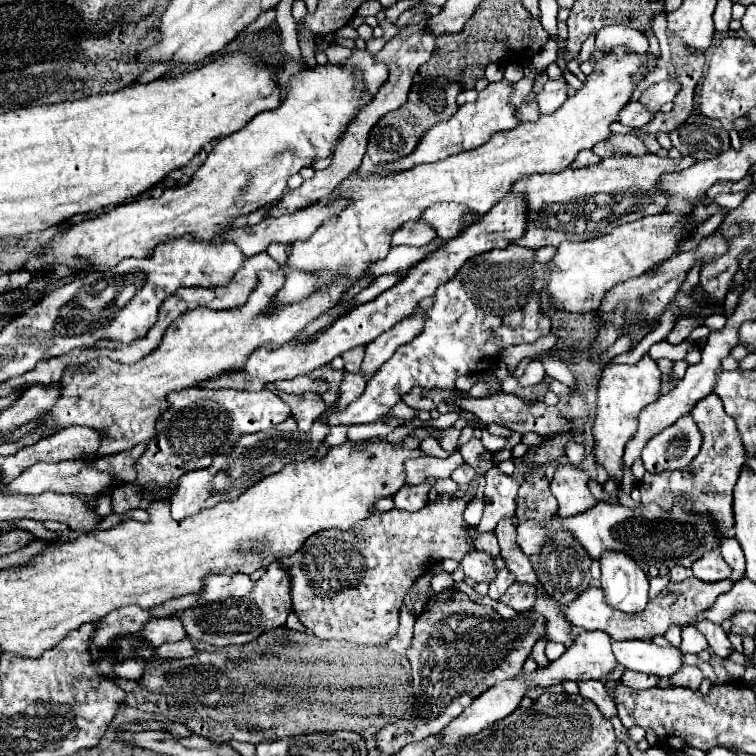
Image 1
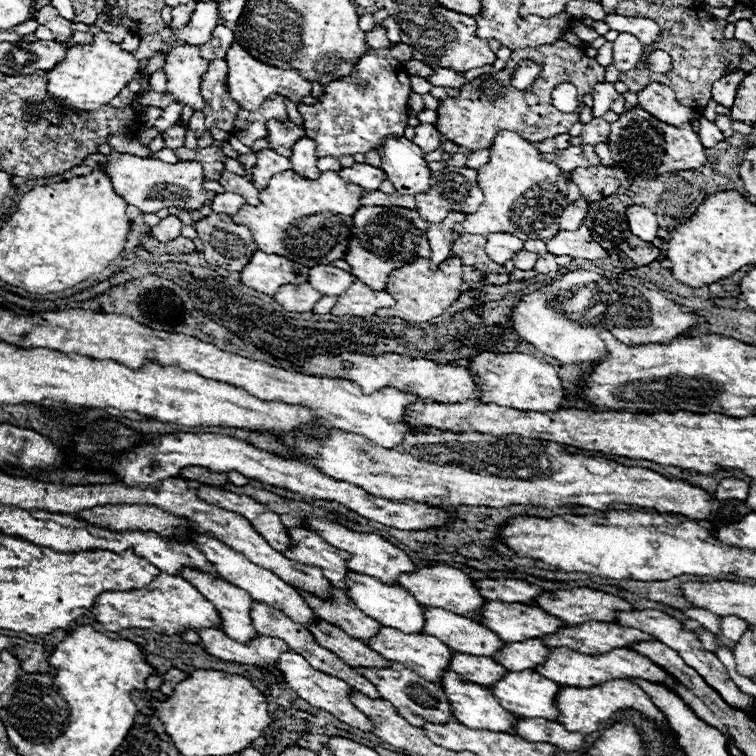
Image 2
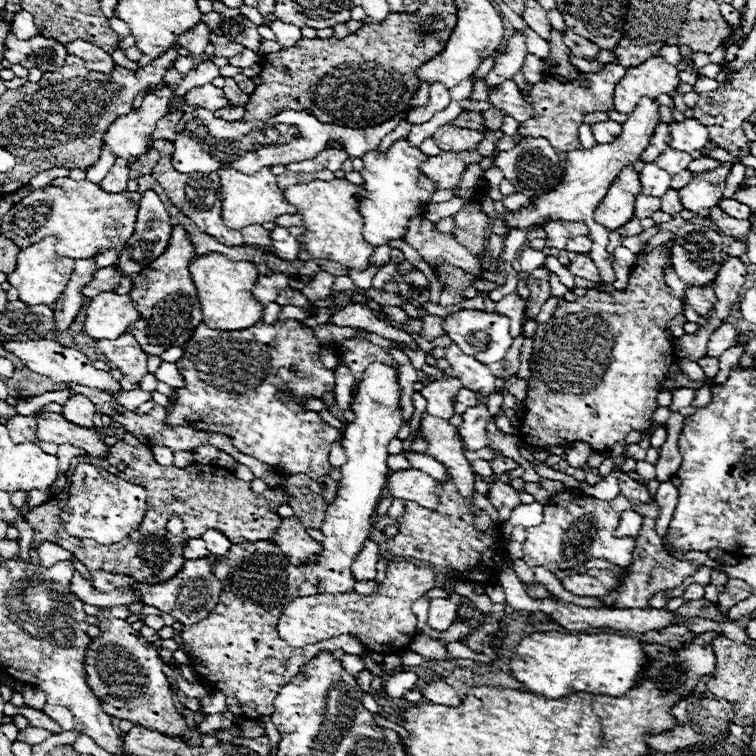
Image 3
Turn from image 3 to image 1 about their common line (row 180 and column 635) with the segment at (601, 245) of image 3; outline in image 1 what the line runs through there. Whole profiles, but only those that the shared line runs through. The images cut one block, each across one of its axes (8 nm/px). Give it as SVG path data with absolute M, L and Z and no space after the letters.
M612 550L600 556L600 566L606 604L626 614L640 614L648 604L648 578L636 560Z

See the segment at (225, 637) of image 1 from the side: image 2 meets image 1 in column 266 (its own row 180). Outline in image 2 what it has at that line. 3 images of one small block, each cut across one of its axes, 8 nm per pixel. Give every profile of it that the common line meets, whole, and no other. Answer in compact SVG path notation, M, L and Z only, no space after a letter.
M590 166L590 168L576 168L568 180L572 180L582 196L588 202L598 202L612 194L626 194L630 188L628 174L618 168L606 168L606 166Z

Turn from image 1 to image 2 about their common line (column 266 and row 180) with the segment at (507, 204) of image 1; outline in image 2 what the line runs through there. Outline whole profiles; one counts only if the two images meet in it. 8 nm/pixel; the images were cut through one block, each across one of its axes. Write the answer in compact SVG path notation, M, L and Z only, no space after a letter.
M354 164L352 168L342 168L338 170L340 178L346 182L352 182L356 186L362 186L366 192L370 190L378 190L378 186L382 184L382 180L386 178L386 174L370 164Z

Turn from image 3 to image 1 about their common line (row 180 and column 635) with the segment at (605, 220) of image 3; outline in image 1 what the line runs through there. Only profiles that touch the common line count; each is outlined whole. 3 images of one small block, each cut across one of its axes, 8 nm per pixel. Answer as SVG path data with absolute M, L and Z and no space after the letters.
M688 578L684 582L670 582L656 598L648 600L648 606L644 610L644 614L624 614L618 610L612 610L606 602L604 602L604 592L602 588L588 588L582 596L578 596L574 602L570 602L564 608L564 614L568 618L568 622L576 628L582 630L602 630L606 632L612 640L652 640L658 634L666 634L668 628L672 626L690 626L692 618L696 618L696 614L708 610L708 606L712 606L712 602L716 602L716 598L724 592L728 592L732 588L732 580L720 580L720 582L704 582L698 578Z

